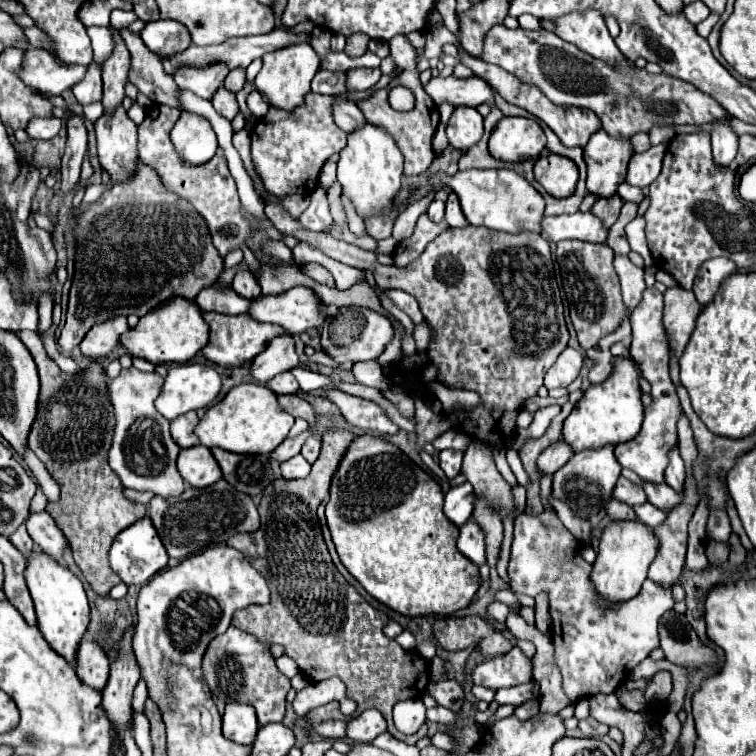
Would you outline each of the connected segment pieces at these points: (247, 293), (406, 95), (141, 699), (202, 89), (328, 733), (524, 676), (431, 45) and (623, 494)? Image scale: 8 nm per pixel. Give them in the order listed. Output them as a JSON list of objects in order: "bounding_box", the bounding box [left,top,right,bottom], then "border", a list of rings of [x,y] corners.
[{"bounding_box":[232,270,262,300],"border":[[[238,270],[238,272],[236,272],[234,282],[232,282],[232,288],[234,288],[234,292],[238,292],[238,296],[248,298],[248,300],[258,298],[258,296],[262,294],[260,288],[258,288],[256,278],[254,278],[250,272],[246,272],[246,270]]]},{"bounding_box":[390,86,414,110],"border":[[[396,86],[390,90],[390,106],[396,110],[414,108],[414,94],[406,86]]]},{"bounding_box":[132,678,148,710],"border":[[[140,678],[138,680],[138,684],[136,684],[136,688],[134,688],[134,702],[132,702],[132,708],[136,708],[136,710],[144,710],[144,702],[146,702],[146,698],[148,698],[148,692],[146,692],[146,682]]]},{"bounding_box":[172,64,230,100],"border":[[[214,64],[214,68],[176,68],[172,78],[180,88],[210,100],[228,72],[230,68],[226,68],[226,64]]]},{"bounding_box":[310,722,346,740],"border":[[[320,722],[320,724],[310,724],[318,734],[322,734],[324,738],[330,740],[342,740],[346,738],[346,722]]]},{"bounding_box":[472,646,532,688],"border":[[[514,646],[504,656],[484,658],[472,672],[474,684],[482,684],[486,688],[512,688],[518,684],[526,684],[532,680],[532,664],[530,660]]]},{"bounding_box":[417,26,461,60],"border":[[[444,26],[430,29],[426,35],[426,41],[425,50],[417,60],[423,57],[428,59],[438,57],[442,53],[442,47],[447,43],[461,47],[455,36]]]},{"bounding_box":[612,476,646,506],"border":[[[622,476],[618,478],[612,496],[618,498],[618,500],[622,500],[622,502],[626,502],[626,504],[632,504],[632,506],[638,506],[638,504],[644,504],[646,502],[646,494],[644,494],[642,486],[632,484],[630,480],[626,480]]]}]

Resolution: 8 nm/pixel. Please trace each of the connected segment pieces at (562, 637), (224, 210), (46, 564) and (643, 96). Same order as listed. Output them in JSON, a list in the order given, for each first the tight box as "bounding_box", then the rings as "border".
[{"bounding_box":[508,510,674,704],"border":[[[544,510],[540,516],[520,514],[520,518],[514,522],[512,558],[508,564],[508,578],[510,578],[512,592],[536,596],[540,590],[546,590],[550,596],[554,656],[562,672],[562,686],[564,686],[566,696],[570,698],[570,704],[574,704],[578,698],[604,692],[604,682],[606,682],[606,694],[612,694],[630,676],[634,666],[640,664],[654,648],[658,648],[658,620],[664,612],[672,610],[674,606],[670,588],[668,590],[656,588],[656,584],[650,580],[644,582],[638,596],[626,602],[608,606],[598,596],[590,580],[592,566],[584,562],[582,556],[578,554],[580,546],[582,544],[566,530],[566,526],[558,520],[558,516],[552,510]]]},{"bounding_box":[138,104,250,256],"border":[[[152,104],[146,110],[144,122],[138,126],[138,158],[144,164],[152,166],[160,174],[164,186],[170,192],[174,192],[194,204],[194,208],[208,222],[214,246],[218,248],[218,252],[222,256],[226,256],[230,250],[242,248],[242,244],[246,242],[246,236],[250,236],[250,222],[244,220],[238,210],[240,200],[238,200],[238,192],[236,192],[236,182],[230,176],[226,158],[222,158],[222,156],[214,156],[206,164],[198,164],[198,166],[186,164],[178,156],[178,152],[174,150],[174,144],[170,140],[170,130],[176,124],[176,120],[178,120],[176,108],[170,108],[164,104]]]},{"bounding_box":[24,550,90,664],"border":[[[32,550],[28,556],[26,572],[24,572],[28,590],[32,594],[36,616],[38,616],[38,628],[46,642],[68,662],[74,664],[76,648],[86,632],[88,620],[90,620],[90,606],[86,600],[86,592],[82,588],[82,582],[78,576],[74,576],[66,566],[58,564],[52,556],[40,550]]]},{"bounding_box":[482,24,728,138],"border":[[[496,24],[484,36],[482,60],[496,64],[518,80],[540,88],[556,106],[576,106],[596,112],[602,120],[602,128],[610,136],[632,138],[638,132],[650,132],[652,124],[678,126],[678,124],[708,124],[712,120],[728,116],[726,110],[712,98],[694,88],[692,84],[666,76],[650,74],[644,68],[634,68],[630,76],[606,68],[594,56],[586,56],[580,48],[560,40],[548,30],[508,30],[504,24]]]}]

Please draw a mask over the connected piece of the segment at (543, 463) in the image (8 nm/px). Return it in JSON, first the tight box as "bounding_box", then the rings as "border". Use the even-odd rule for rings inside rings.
{"bounding_box":[536,440,574,474],"border":[[[558,440],[558,442],[554,442],[552,446],[548,446],[548,448],[538,456],[536,464],[538,464],[540,474],[554,474],[554,472],[560,470],[572,456],[574,456],[572,448],[570,448],[566,442]]]}

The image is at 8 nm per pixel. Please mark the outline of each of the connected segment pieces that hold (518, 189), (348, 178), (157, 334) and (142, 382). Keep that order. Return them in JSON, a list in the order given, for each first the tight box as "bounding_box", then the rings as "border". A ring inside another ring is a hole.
[{"bounding_box":[438,170,544,234],"border":[[[466,170],[466,172],[456,172],[454,176],[438,174],[438,182],[444,182],[452,192],[458,194],[464,216],[472,226],[486,226],[490,230],[510,232],[510,234],[514,234],[514,232],[538,232],[538,234],[542,234],[540,222],[544,218],[544,198],[534,186],[530,186],[522,176],[514,174],[512,170]]]},{"bounding_box":[338,122,404,218],"border":[[[366,122],[360,130],[348,134],[348,144],[340,152],[338,160],[338,182],[342,184],[344,194],[348,194],[350,200],[354,202],[358,216],[362,218],[376,216],[382,214],[386,206],[390,206],[390,202],[400,190],[402,160],[404,160],[402,152],[394,144],[392,136],[384,132],[384,128]]]},{"bounding_box":[120,298,208,364],"border":[[[172,298],[160,304],[158,308],[150,310],[146,316],[140,318],[136,328],[130,328],[126,334],[122,334],[120,346],[124,346],[128,356],[144,358],[148,362],[156,364],[184,364],[194,358],[198,350],[202,350],[208,342],[208,326],[204,324],[202,310],[192,302],[184,298]]]},{"bounding_box":[108,366,184,496],"border":[[[134,366],[124,368],[118,378],[108,384],[110,402],[116,414],[114,442],[110,448],[110,466],[120,476],[126,488],[150,490],[158,496],[180,496],[184,492],[184,480],[176,470],[176,458],[180,446],[170,436],[170,422],[154,408],[154,400],[160,394],[164,378],[156,372],[140,372]],[[140,470],[148,470],[148,476],[140,476]],[[138,480],[146,482],[146,488],[138,488]]]}]

